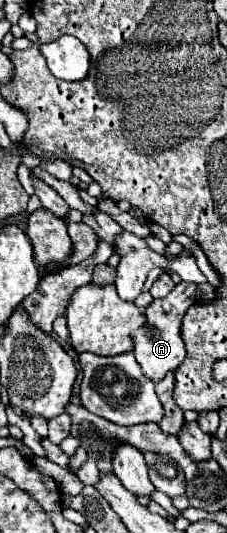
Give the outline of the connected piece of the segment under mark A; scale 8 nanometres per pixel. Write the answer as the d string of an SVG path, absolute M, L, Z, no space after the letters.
M182 281L164 299L154 299L144 311L146 319L148 319L148 327L132 333L136 361L140 363L144 375L148 375L154 381L160 381L168 371L174 371L182 363L182 359L186 357L186 347L184 347L182 335L180 335L180 327L182 327L184 311L187 311L195 302L196 290L195 283Z

